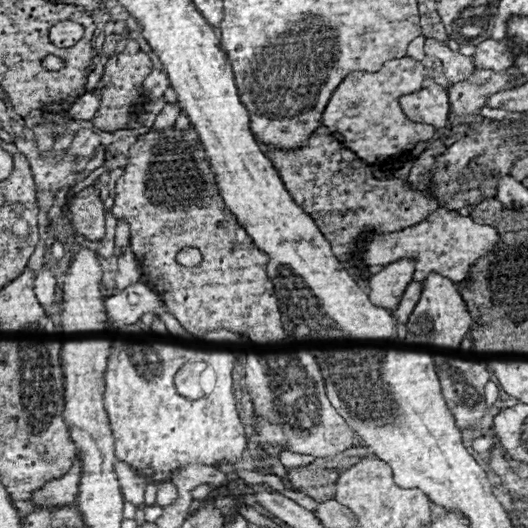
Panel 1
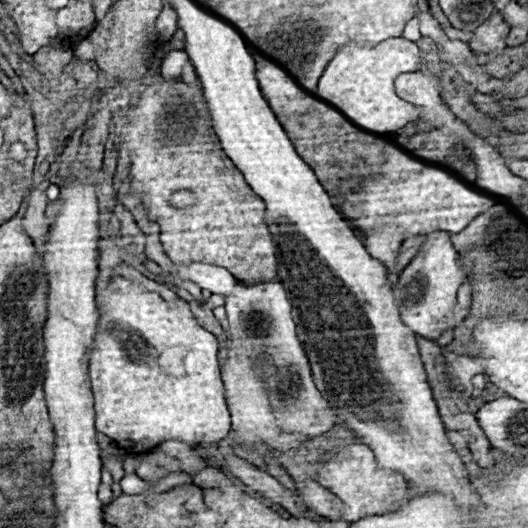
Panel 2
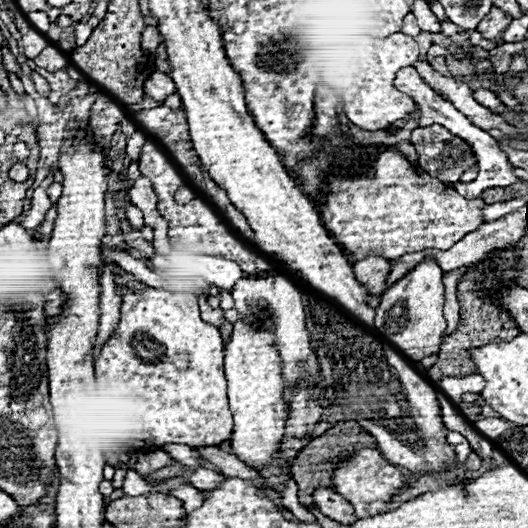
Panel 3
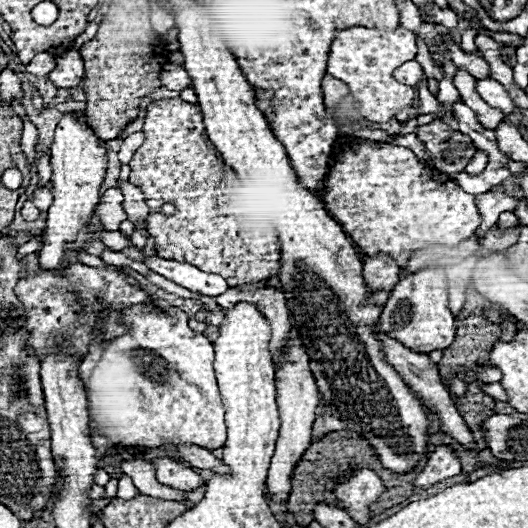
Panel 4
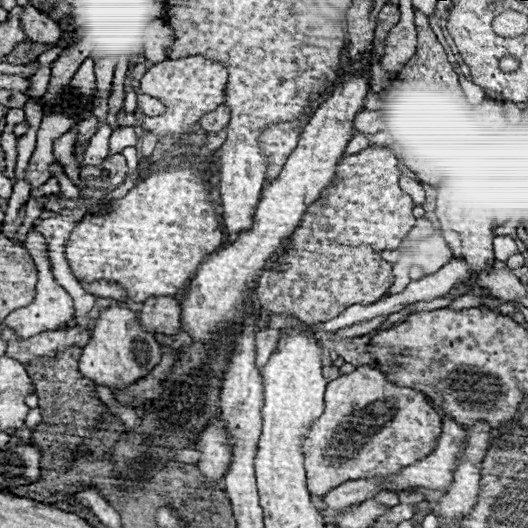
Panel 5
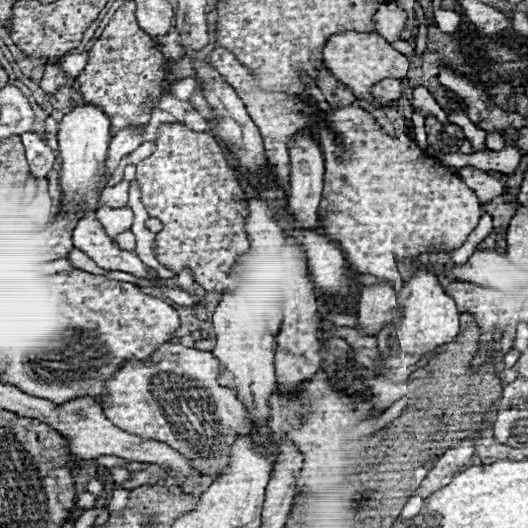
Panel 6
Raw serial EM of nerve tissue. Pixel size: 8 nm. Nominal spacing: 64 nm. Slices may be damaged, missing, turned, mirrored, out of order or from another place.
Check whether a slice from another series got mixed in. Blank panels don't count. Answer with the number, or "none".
none

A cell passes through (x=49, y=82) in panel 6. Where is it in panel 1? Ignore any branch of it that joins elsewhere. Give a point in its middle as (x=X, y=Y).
(x=86, y=142)

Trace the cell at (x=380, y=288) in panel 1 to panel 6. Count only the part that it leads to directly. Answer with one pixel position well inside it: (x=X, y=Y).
(x=379, y=306)

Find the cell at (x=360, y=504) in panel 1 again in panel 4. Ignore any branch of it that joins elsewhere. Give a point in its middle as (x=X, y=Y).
(x=365, y=486)

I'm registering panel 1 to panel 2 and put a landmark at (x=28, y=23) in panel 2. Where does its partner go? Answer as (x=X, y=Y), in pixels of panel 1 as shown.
(x=19, y=88)

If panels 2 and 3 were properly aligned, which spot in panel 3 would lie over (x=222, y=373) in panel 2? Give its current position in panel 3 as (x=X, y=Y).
(x=226, y=371)

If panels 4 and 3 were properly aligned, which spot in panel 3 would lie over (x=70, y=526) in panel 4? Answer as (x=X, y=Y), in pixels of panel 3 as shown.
(x=74, y=521)

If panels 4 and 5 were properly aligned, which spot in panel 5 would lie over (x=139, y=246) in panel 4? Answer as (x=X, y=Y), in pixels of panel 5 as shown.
(x=403, y=291)

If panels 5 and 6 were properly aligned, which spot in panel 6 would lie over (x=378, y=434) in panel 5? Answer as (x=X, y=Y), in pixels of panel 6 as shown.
(x=156, y=404)

